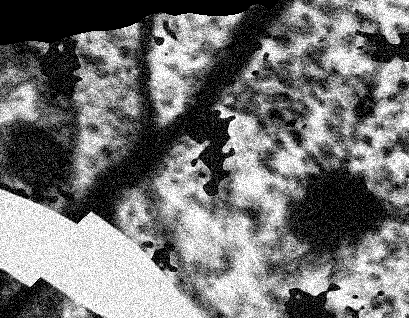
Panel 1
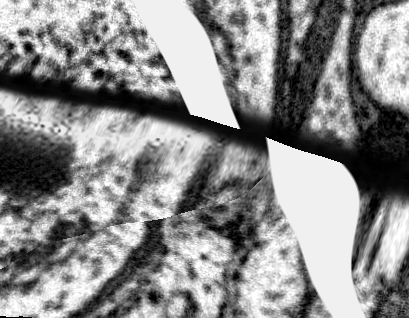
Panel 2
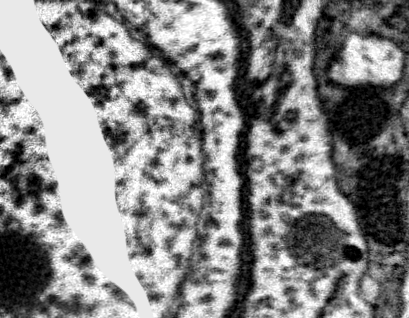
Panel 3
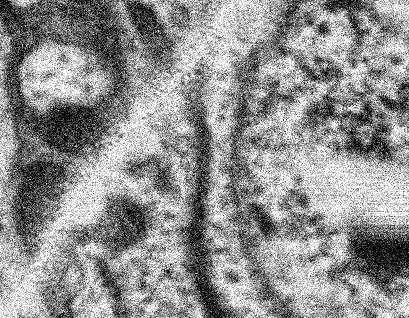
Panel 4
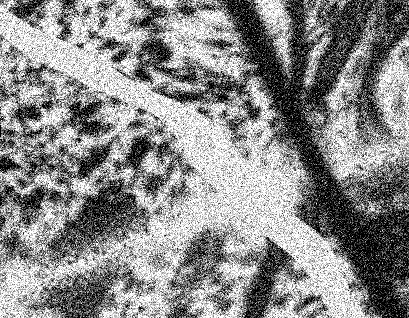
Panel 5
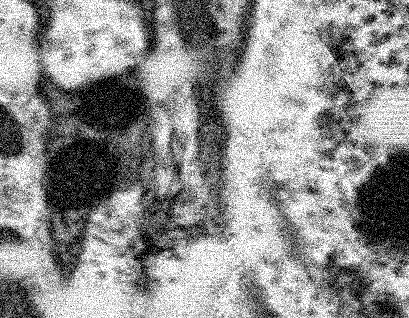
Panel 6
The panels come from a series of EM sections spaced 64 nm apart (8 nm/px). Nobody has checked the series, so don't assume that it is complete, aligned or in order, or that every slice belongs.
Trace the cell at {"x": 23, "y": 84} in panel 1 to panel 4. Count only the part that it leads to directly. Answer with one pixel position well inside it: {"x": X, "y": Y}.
{"x": 53, "y": 75}

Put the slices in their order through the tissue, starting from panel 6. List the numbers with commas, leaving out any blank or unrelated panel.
6, 2, 5, 4, 3, 1

